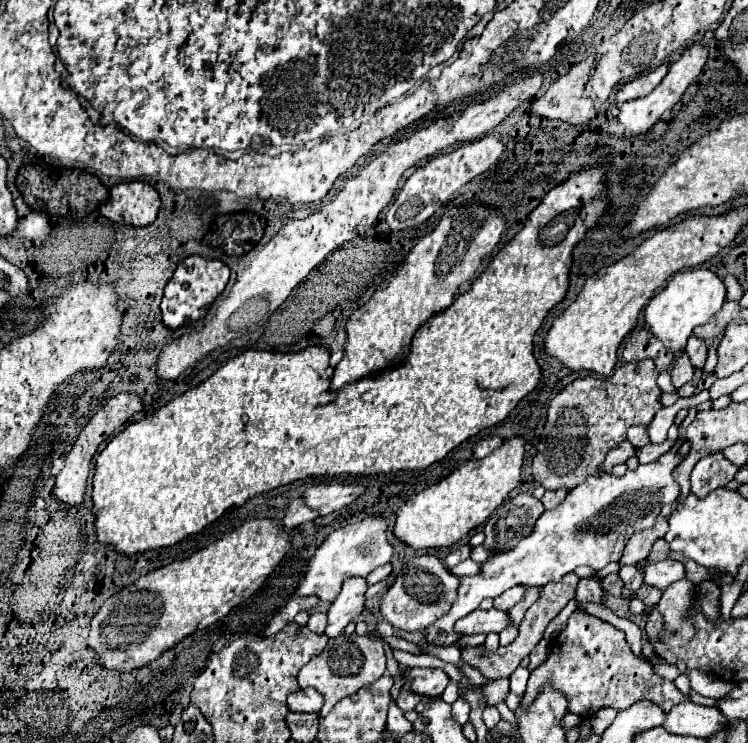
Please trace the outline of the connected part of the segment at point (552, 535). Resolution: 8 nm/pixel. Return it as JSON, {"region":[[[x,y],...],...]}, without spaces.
{"region":[[[666,452],[650,464],[640,464],[636,470],[626,470],[624,476],[602,472],[600,476],[588,476],[580,486],[568,492],[564,502],[554,510],[546,510],[538,520],[530,536],[522,538],[514,548],[502,550],[490,556],[476,576],[462,576],[458,596],[450,606],[450,612],[424,630],[426,644],[452,646],[462,634],[454,630],[458,618],[464,618],[480,606],[484,598],[496,598],[512,586],[546,586],[560,580],[576,566],[590,566],[594,570],[604,568],[610,562],[618,562],[628,538],[636,530],[644,530],[656,522],[660,508],[678,498],[680,490],[672,478],[672,470],[684,460],[678,452]]]}

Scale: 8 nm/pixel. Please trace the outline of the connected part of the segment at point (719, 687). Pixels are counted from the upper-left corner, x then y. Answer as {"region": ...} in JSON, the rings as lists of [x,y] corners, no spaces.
{"region":[[[686,670],[686,676],[690,676],[690,686],[692,690],[696,690],[698,694],[706,696],[706,698],[726,698],[732,690],[732,682],[726,682],[714,674],[706,674],[702,670]]]}

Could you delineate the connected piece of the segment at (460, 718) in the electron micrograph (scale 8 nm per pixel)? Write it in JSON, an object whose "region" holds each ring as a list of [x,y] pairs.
{"region":[[[458,698],[454,704],[452,704],[452,718],[458,722],[458,724],[466,724],[468,722],[468,716],[470,716],[470,706],[468,702],[464,702],[464,698]]]}

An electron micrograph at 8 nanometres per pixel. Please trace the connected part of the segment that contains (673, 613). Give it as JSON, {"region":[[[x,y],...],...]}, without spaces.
{"region":[[[682,578],[676,580],[674,586],[668,586],[668,590],[664,590],[664,596],[660,598],[656,610],[662,612],[664,616],[664,634],[662,640],[668,646],[684,646],[686,642],[692,640],[694,636],[694,626],[690,620],[690,606],[692,606],[692,582]]]}

